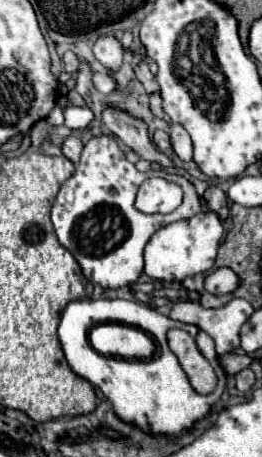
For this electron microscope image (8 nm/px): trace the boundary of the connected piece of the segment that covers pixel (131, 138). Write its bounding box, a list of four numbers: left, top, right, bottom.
[102,109,172,169]

